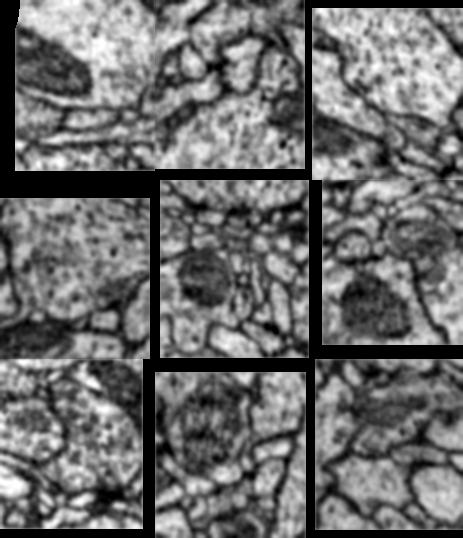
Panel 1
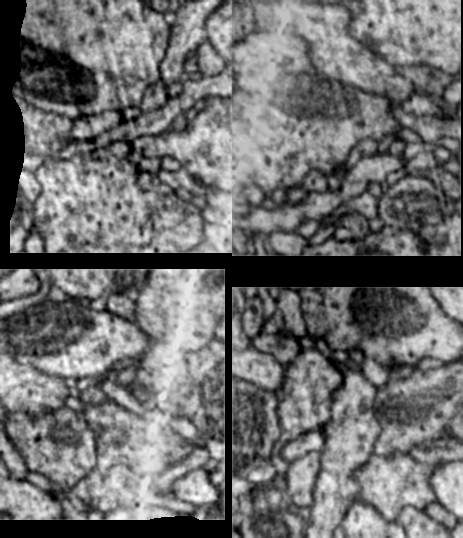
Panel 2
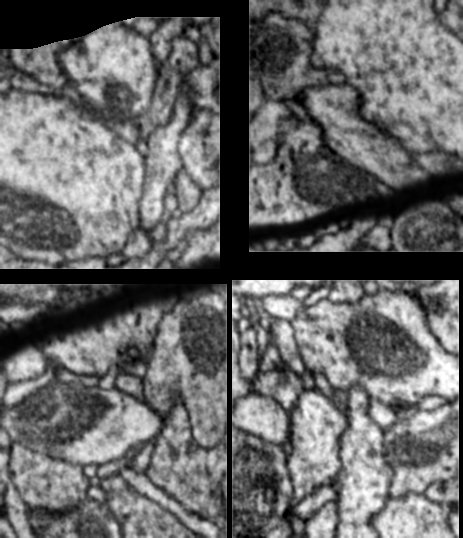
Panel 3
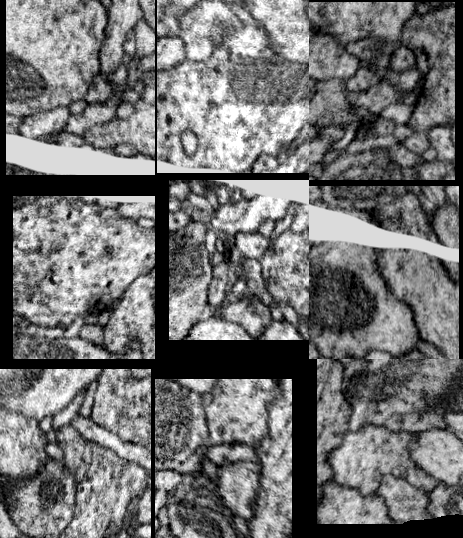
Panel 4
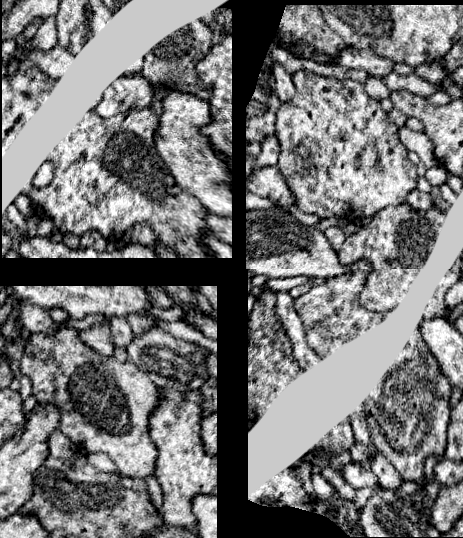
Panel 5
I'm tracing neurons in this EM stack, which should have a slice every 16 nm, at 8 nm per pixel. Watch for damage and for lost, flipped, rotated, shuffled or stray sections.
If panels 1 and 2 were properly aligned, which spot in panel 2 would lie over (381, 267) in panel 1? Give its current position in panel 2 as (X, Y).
(382, 240)

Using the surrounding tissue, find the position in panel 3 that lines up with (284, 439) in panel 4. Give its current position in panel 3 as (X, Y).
(355, 466)

